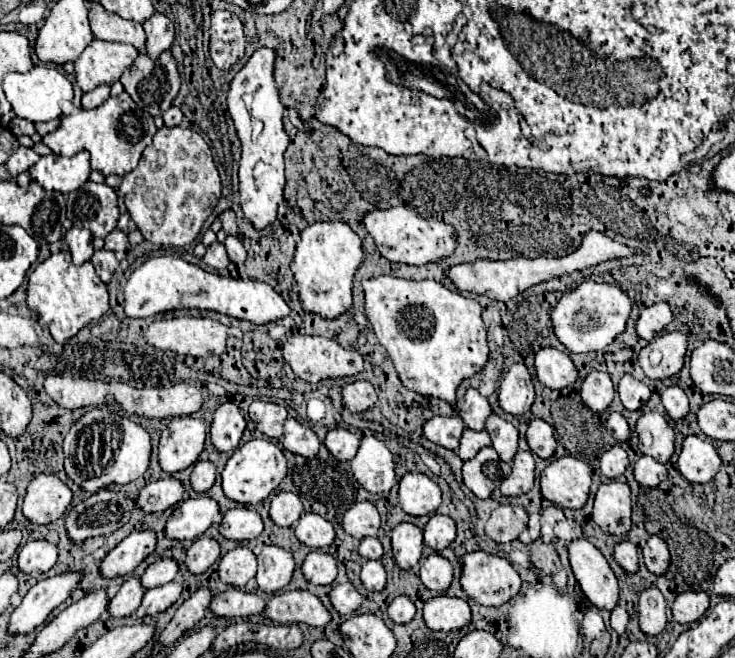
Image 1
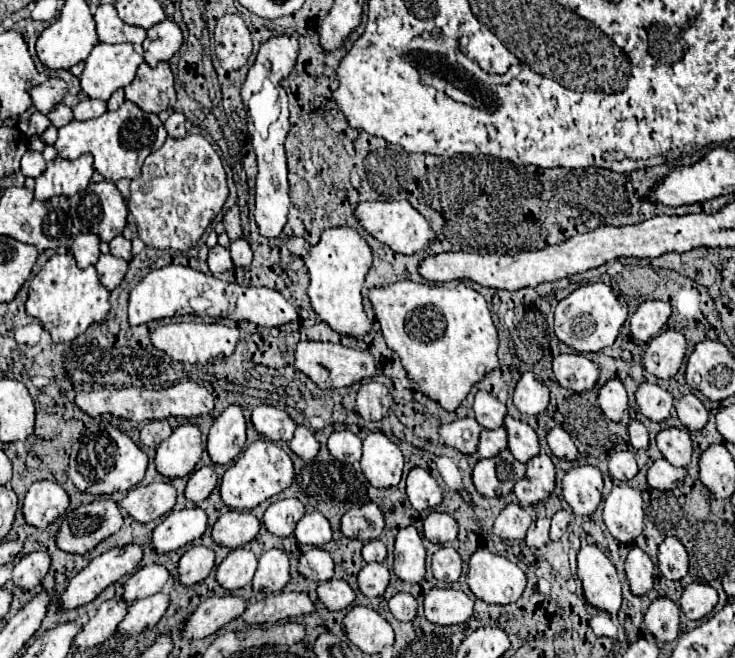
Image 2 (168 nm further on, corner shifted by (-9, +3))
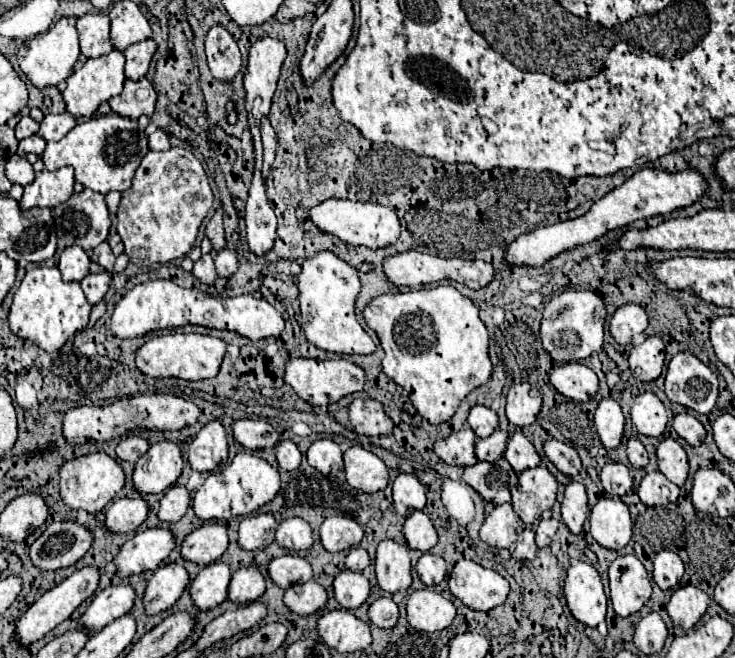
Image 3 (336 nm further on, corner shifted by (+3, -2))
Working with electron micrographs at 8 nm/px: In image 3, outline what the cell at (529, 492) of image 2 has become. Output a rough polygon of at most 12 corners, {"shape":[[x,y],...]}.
{"shape":[[548,468],[520,472],[512,506],[534,524],[556,502],[558,482]]}

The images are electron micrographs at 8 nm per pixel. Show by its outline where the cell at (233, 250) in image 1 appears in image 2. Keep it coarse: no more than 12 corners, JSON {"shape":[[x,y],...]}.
{"shape":[[246,239],[230,245],[232,261],[238,267],[252,263],[252,249]]}

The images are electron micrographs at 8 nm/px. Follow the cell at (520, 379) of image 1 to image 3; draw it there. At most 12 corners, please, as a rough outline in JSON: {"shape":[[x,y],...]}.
{"shape":[[514,384],[506,398],[506,416],[528,426],[542,408],[532,384]]}

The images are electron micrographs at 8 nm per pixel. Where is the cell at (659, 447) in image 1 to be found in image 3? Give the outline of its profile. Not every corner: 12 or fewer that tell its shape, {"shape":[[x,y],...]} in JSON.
{"shape":[[674,438],[658,444],[660,472],[676,486],[688,478],[688,456]]}

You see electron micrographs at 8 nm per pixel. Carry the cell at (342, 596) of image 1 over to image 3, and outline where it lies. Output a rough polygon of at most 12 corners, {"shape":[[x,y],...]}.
{"shape":[[314,580],[284,592],[284,604],[298,616],[326,606],[326,590]]}

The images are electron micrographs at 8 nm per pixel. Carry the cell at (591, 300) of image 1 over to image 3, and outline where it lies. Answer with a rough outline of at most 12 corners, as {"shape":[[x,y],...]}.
{"shape":[[588,290],[544,308],[542,346],[556,362],[602,348],[606,308]]}

